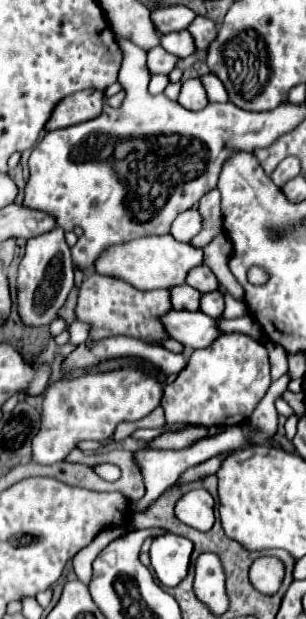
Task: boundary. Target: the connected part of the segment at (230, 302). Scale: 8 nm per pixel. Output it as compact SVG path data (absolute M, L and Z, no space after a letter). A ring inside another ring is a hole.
M221 284L220 287L218 287L218 291L224 295L225 300L225 308L222 318L233 319L248 315L248 309L246 309L246 303L244 303L244 301L235 300Z

